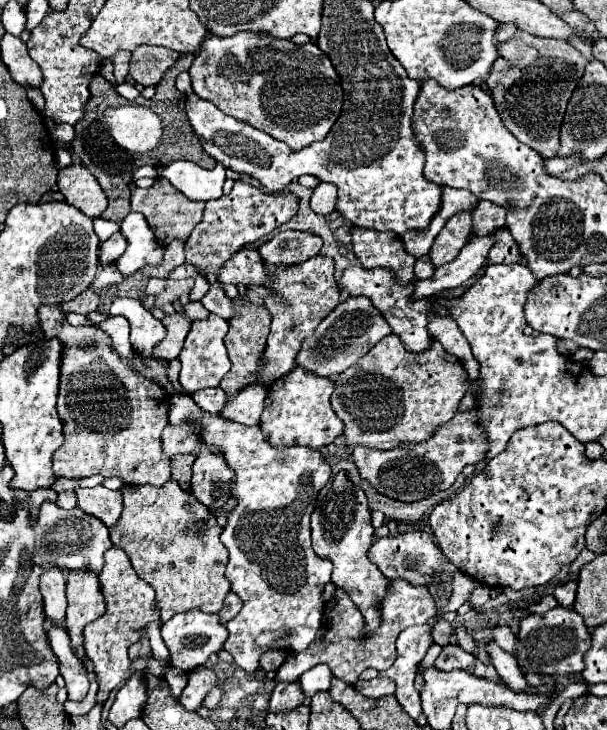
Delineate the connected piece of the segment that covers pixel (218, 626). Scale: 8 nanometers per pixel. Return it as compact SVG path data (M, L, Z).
M188 611L178 613L170 621L162 623L162 639L170 649L170 663L184 673L194 671L196 667L204 665L212 653L218 653L228 637L228 631L218 615L208 615L202 611Z

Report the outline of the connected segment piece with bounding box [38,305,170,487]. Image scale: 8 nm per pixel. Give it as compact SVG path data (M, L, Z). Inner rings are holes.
M46 305L38 309L40 325L46 337L58 337L64 341L64 359L60 373L60 395L58 395L58 415L64 425L64 445L56 449L54 475L56 477L120 477L126 485L154 485L162 487L170 479L170 459L162 453L160 435L168 425L170 395L158 387L154 381L144 379L134 373L120 357L112 351L110 339L94 325L72 327L64 313L56 305Z

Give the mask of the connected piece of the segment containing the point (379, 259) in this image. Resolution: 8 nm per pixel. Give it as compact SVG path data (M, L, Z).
M354 227L352 251L364 269L390 269L398 285L408 285L416 279L414 261L396 233L380 233L372 229Z

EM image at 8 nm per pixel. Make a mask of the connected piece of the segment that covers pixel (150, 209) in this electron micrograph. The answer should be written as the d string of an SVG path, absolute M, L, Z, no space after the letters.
M158 177L150 189L138 189L136 187L132 191L132 211L138 211L138 213L142 213L146 217L150 229L156 235L156 241L162 247L166 247L174 239L178 239L178 241L186 241L188 239L188 235L194 229L194 225L202 219L204 203L202 201L186 199L184 193L176 191L172 183L168 183L168 181Z

